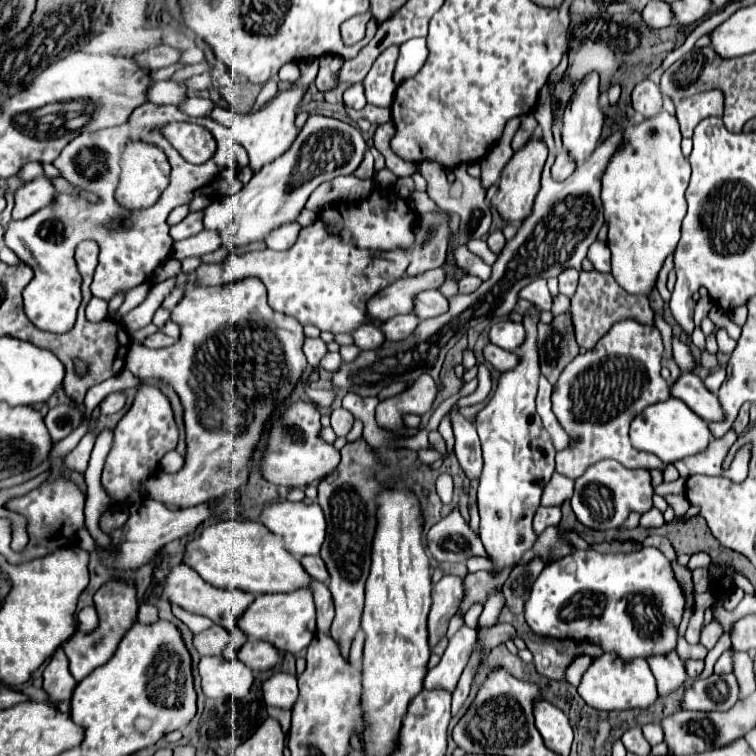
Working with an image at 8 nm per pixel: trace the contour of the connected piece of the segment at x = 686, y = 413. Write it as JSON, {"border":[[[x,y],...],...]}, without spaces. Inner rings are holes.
{"border":[[[668,398],[664,402],[656,402],[656,404],[644,408],[632,420],[630,442],[636,450],[650,452],[650,454],[658,456],[664,464],[668,464],[668,462],[676,462],[680,458],[706,450],[706,446],[710,442],[710,430],[708,430],[708,424],[700,416],[692,414],[692,410],[688,410],[688,406],[684,406],[684,402],[680,402],[678,398]]]}

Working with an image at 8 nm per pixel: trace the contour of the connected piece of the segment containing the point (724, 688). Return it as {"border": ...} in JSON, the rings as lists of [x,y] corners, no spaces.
{"border":[[[734,674],[698,678],[680,698],[680,710],[728,710],[738,702],[738,682]]]}

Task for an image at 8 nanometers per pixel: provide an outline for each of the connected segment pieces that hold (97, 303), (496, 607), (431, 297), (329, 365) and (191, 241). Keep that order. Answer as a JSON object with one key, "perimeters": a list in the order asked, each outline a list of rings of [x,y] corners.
{"perimeters":[[[[94,296],[94,298],[88,302],[88,306],[86,306],[86,318],[88,318],[90,322],[98,322],[98,320],[108,318],[108,302],[104,302],[104,300],[100,300],[100,298]]],[[[500,592],[490,594],[490,596],[488,596],[488,600],[486,600],[486,604],[484,604],[484,612],[482,612],[482,616],[480,616],[478,626],[480,626],[480,628],[494,626],[502,608],[504,608],[504,596],[502,596]]],[[[424,290],[414,298],[414,314],[420,320],[440,316],[448,310],[448,298],[444,298],[438,290]]],[[[330,342],[330,344],[328,344],[328,352],[326,352],[326,356],[320,360],[320,368],[332,372],[332,370],[336,370],[336,366],[340,366],[342,358],[340,358],[340,354],[338,354],[336,350],[338,350],[338,344]]],[[[202,230],[200,234],[180,240],[174,244],[172,256],[178,260],[184,260],[188,256],[204,256],[208,252],[214,252],[222,246],[222,238],[216,230]]]]}

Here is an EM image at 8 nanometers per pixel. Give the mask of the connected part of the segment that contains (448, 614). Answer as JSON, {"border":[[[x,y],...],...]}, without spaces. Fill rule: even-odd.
{"border":[[[444,574],[434,584],[434,604],[428,614],[428,642],[434,646],[448,630],[450,618],[456,614],[462,602],[462,578]]]}

